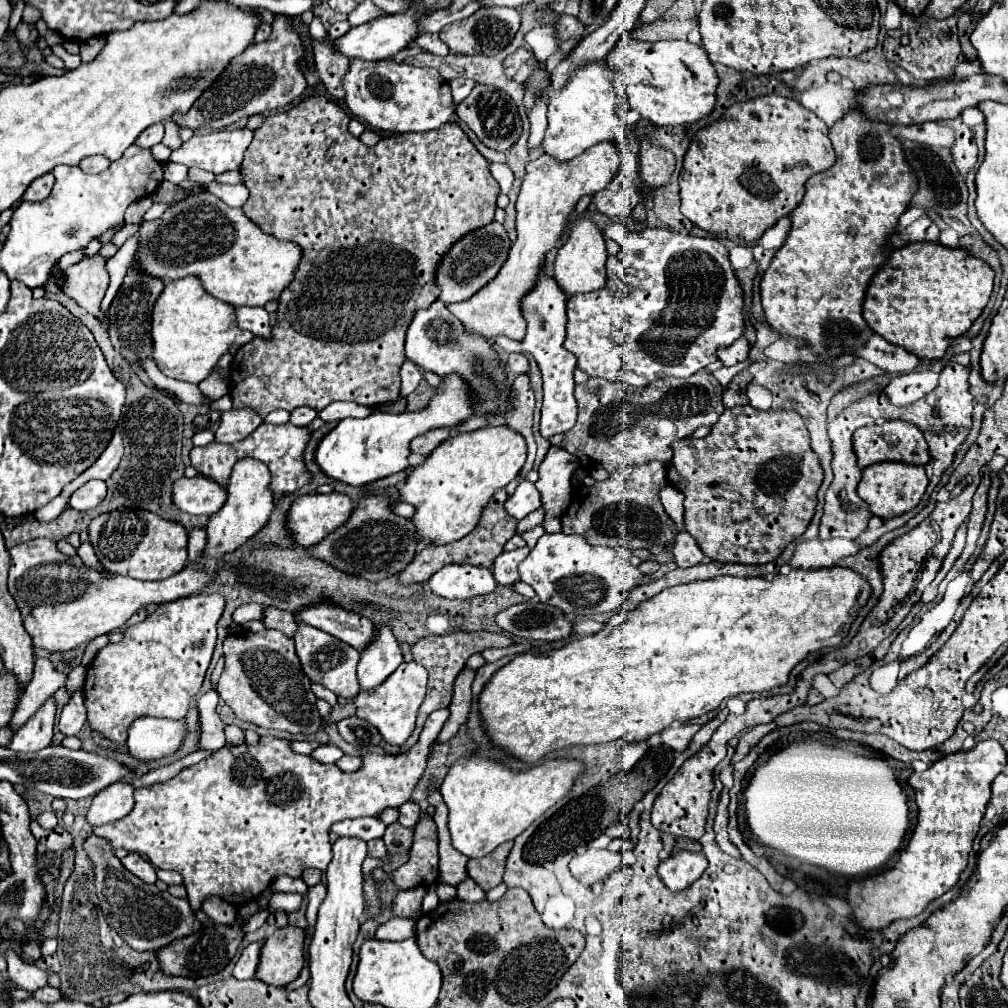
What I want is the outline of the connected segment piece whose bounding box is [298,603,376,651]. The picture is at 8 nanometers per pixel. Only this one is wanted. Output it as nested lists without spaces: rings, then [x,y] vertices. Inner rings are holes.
[[[320,603],[314,607],[308,607],[298,613],[302,623],[308,623],[312,627],[318,627],[336,639],[352,645],[356,651],[364,651],[370,641],[374,639],[376,627],[370,623],[370,619],[360,617],[356,613],[338,609],[330,603]]]

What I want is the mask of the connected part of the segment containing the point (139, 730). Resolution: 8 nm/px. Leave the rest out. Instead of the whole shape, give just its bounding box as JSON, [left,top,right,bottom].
[128,717,186,761]

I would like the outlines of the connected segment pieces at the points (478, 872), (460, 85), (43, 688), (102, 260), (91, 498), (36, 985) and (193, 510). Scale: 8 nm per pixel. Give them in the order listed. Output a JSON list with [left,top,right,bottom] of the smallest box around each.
[[466,843,512,889],[450,79,474,103],[8,657,66,731],[58,253,110,323],[68,479,106,511],[6,951,48,993],[174,477,226,515]]

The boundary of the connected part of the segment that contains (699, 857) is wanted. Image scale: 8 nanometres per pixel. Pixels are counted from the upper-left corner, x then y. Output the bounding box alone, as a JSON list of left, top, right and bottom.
[658,851,708,891]

